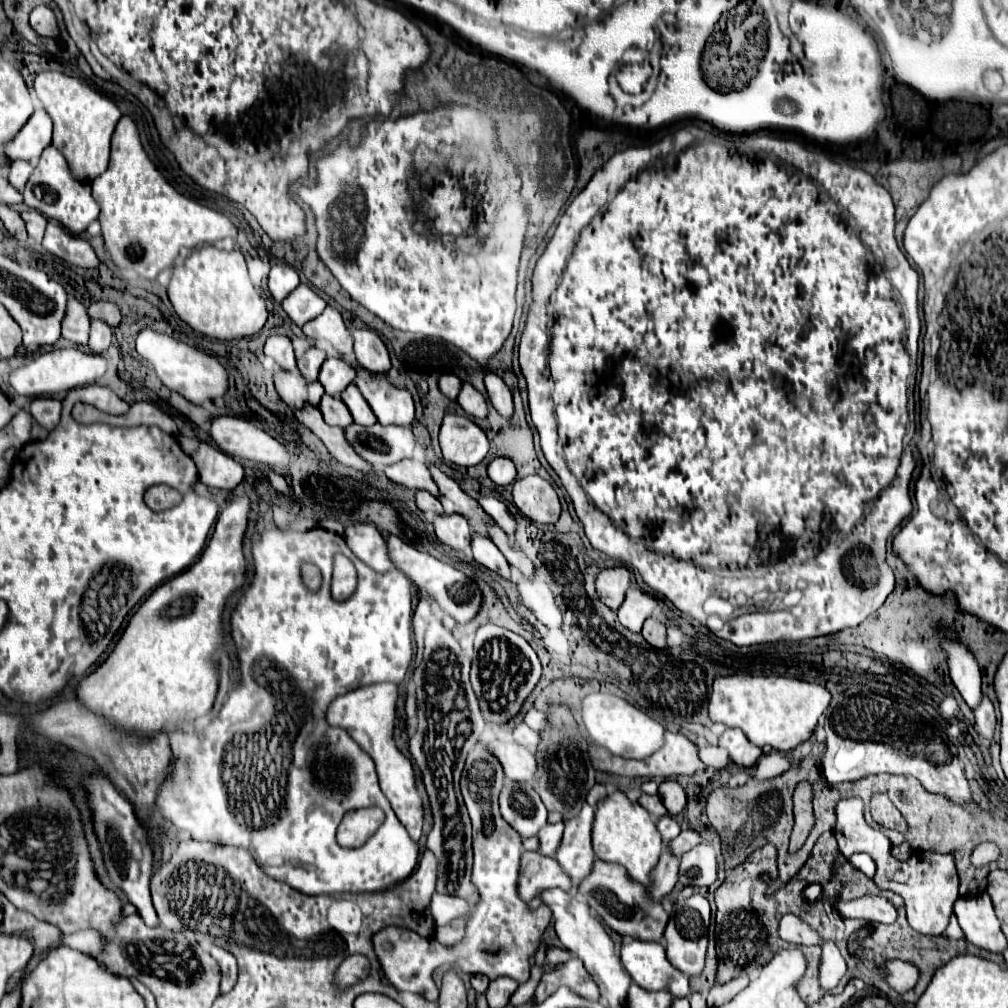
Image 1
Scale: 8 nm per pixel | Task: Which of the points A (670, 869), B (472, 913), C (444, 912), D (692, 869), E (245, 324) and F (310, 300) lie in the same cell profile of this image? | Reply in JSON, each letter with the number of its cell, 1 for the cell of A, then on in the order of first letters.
{"A":1,"B":2,"C":2,"D":3,"E":4,"F":5}

